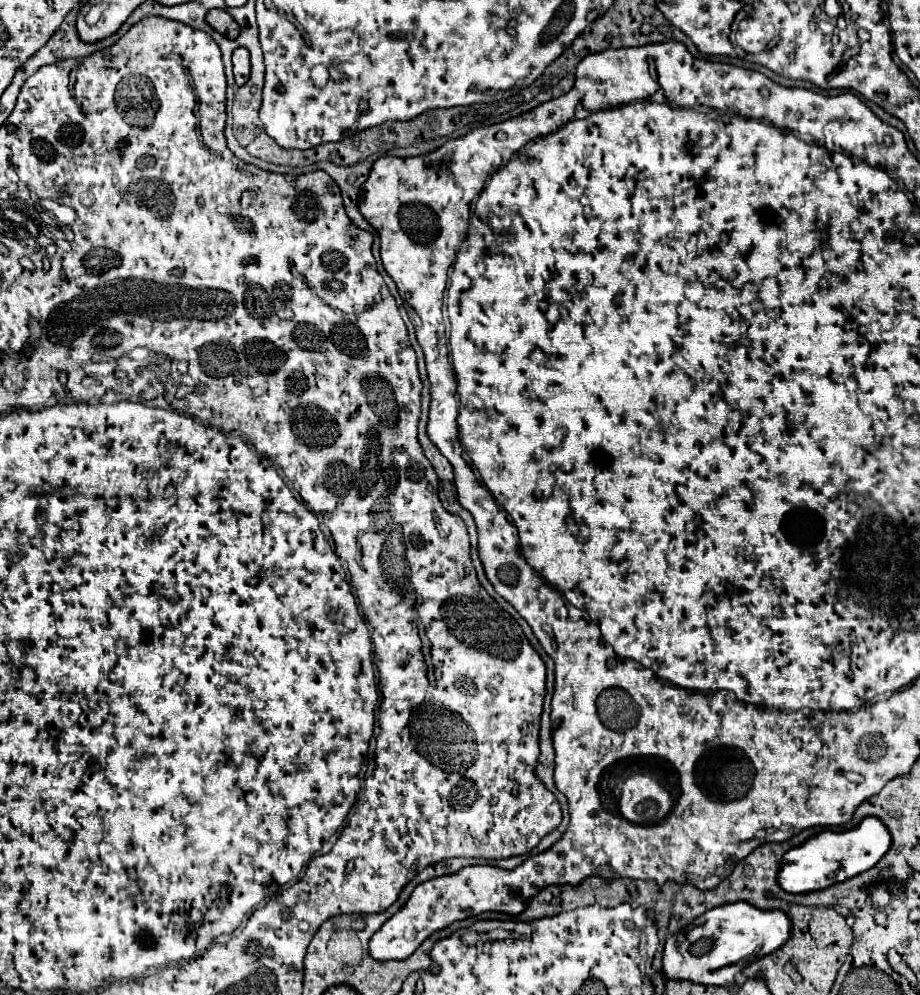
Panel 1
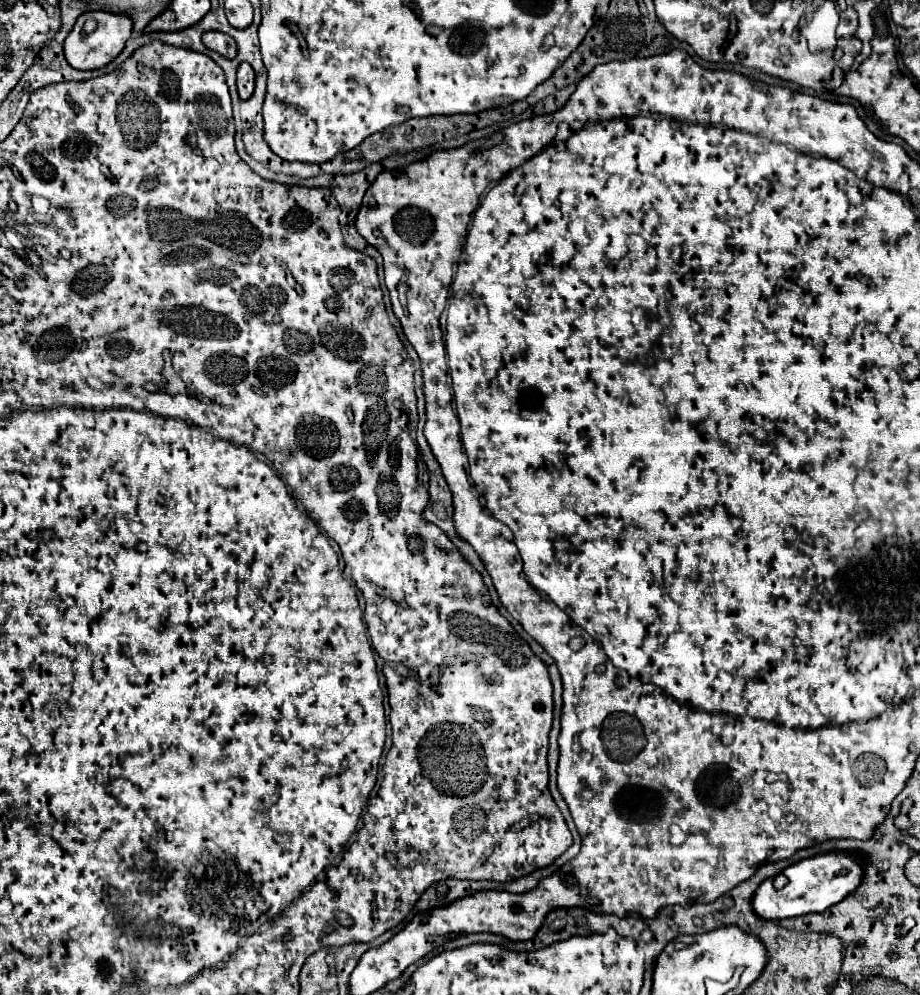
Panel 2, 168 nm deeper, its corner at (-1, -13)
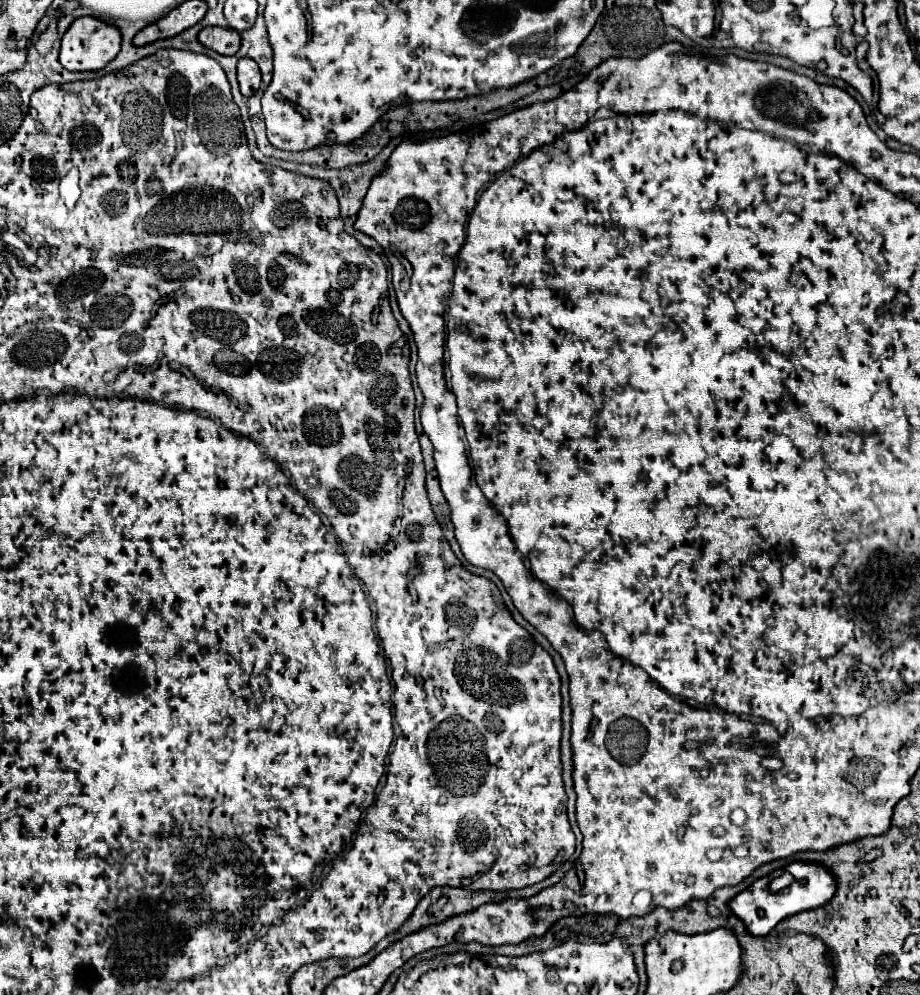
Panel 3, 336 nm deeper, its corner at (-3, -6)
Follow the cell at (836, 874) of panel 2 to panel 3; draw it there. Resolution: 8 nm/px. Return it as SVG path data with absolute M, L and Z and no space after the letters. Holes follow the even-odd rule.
M792 862L788 866L790 874L794 876L796 882L792 882L788 888L780 890L780 892L764 892L764 882L754 882L750 888L742 890L738 896L734 896L730 900L730 908L732 912L744 920L748 932L752 932L754 936L766 936L780 920L794 916L798 912L804 910L812 910L812 908L820 908L824 904L828 904L838 888L836 876L830 872L830 868L824 868L824 864L818 862Z

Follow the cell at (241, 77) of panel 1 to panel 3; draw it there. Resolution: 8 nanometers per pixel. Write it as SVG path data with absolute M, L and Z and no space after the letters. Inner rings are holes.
M240 58L240 62L238 62L238 84L240 84L240 92L244 96L252 96L260 88L260 84L262 84L260 68L252 58Z

